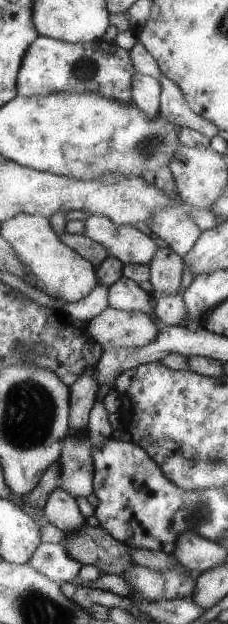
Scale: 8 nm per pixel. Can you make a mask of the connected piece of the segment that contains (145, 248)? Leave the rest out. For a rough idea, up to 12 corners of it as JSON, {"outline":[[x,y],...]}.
{"outline":[[91,215],[87,234],[128,264],[150,265],[158,242],[136,226]]}

